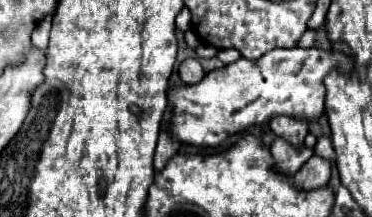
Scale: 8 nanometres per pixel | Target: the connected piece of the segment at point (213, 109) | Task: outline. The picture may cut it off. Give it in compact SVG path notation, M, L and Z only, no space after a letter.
M290 48L290 50L270 50L270 54L264 54L262 58L250 62L246 58L240 58L234 64L228 64L220 70L208 72L202 82L194 86L180 86L170 88L168 102L174 106L170 134L178 138L184 144L194 146L216 146L224 142L228 136L250 128L254 124L266 124L270 118L278 114L286 114L292 118L302 120L318 120L324 114L324 76L338 66L340 72L350 72L354 62L352 58L346 58L346 54L332 54L330 50L316 50L316 48Z

